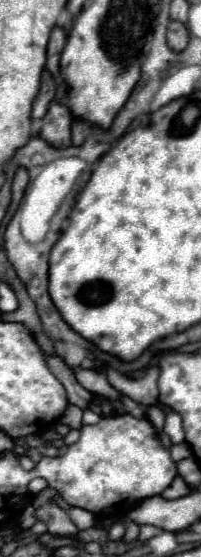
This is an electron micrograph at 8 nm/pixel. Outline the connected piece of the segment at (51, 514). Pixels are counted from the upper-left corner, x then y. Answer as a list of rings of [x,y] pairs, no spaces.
[[[46,505],[42,509],[36,511],[38,519],[44,519],[48,523],[48,531],[56,537],[72,537],[76,539],[76,535],[80,533],[80,529],[72,523],[72,519],[68,517],[66,511],[62,511],[58,505]]]

